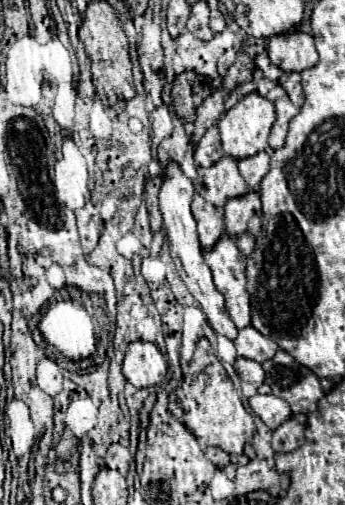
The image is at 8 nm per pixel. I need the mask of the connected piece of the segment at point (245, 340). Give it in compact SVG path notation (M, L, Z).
M246 326L238 332L238 338L234 340L234 346L236 346L238 356L250 358L250 360L256 360L256 362L264 362L264 360L272 358L278 350L278 346L270 338L262 336L252 326Z

